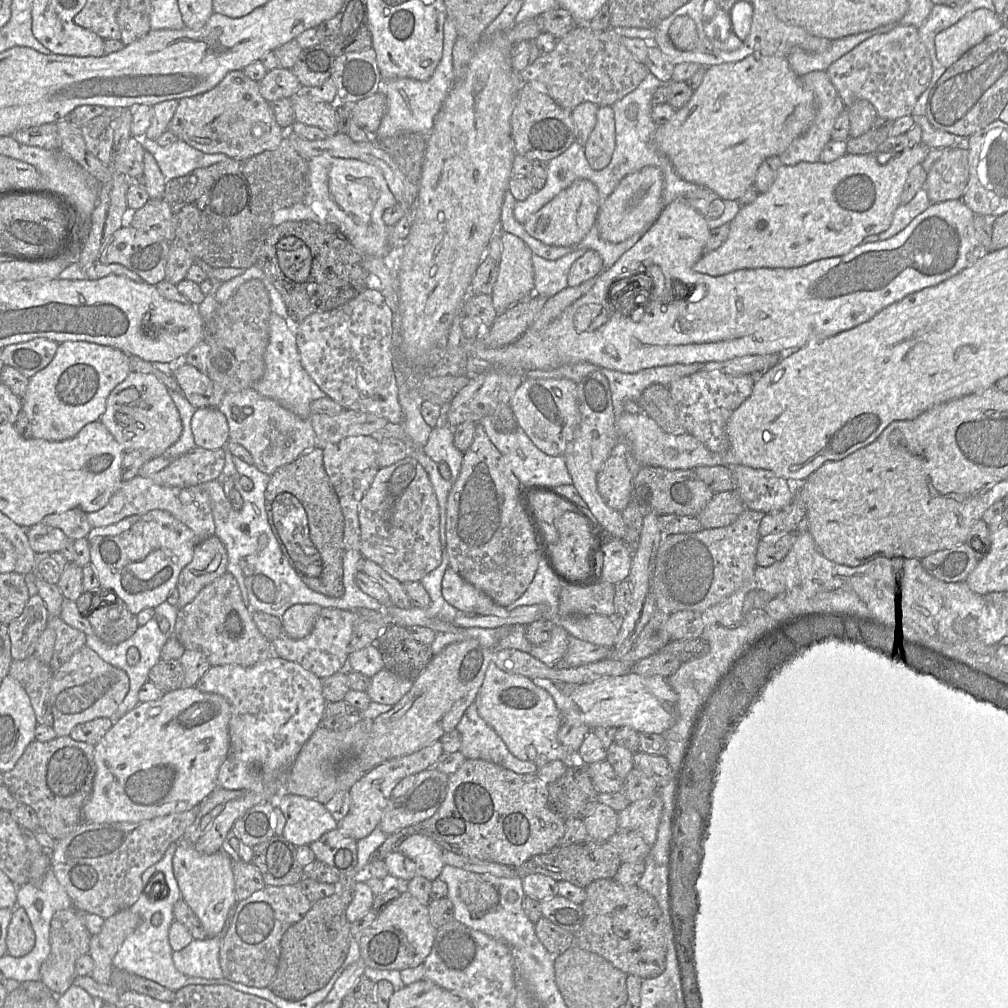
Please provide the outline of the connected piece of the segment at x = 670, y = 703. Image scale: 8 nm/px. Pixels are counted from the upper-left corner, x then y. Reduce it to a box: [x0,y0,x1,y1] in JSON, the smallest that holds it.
[531,672,677,734]

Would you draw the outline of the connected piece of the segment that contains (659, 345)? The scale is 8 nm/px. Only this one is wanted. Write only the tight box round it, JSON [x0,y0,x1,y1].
[470,200,988,373]

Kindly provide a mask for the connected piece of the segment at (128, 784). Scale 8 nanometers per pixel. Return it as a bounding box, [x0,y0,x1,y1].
[82,686,230,822]

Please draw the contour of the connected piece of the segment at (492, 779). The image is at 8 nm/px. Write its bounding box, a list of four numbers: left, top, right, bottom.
[373,759,565,867]

